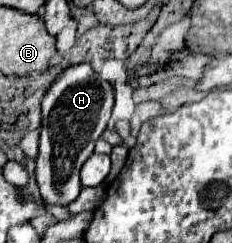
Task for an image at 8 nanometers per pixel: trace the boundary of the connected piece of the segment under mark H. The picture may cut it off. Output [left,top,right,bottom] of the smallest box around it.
[36,64,114,206]

